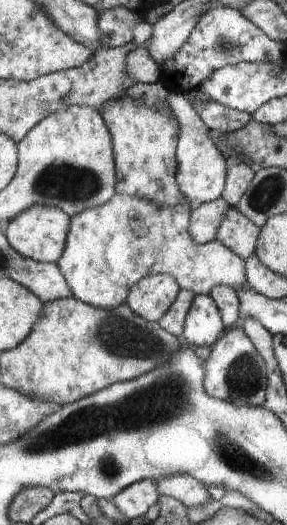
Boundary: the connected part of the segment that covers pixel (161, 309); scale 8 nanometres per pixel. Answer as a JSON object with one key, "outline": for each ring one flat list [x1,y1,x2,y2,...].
{"outline":[[170,274,149,275,133,286,126,303,139,316,158,323,174,305,181,289,178,279]]}

